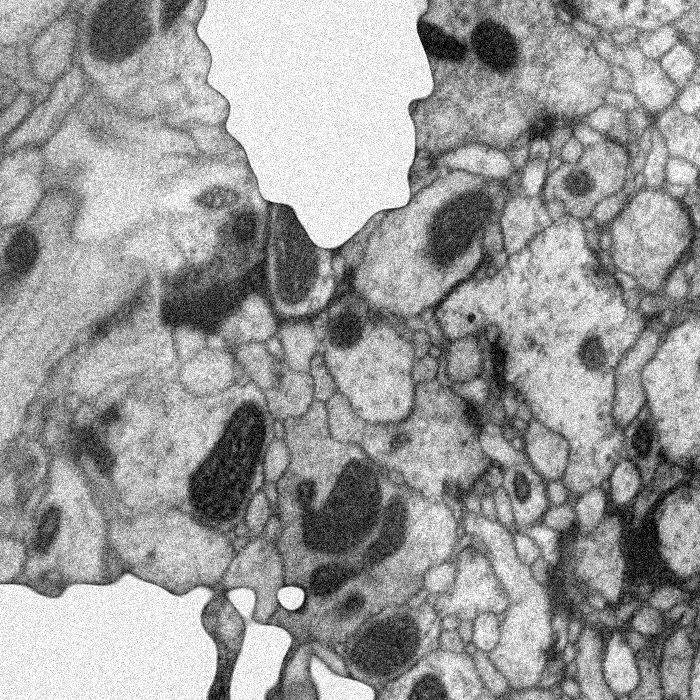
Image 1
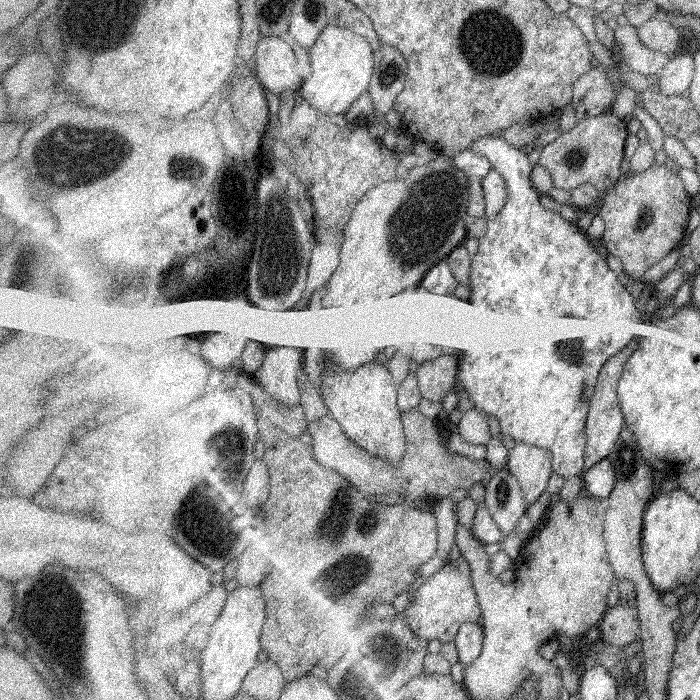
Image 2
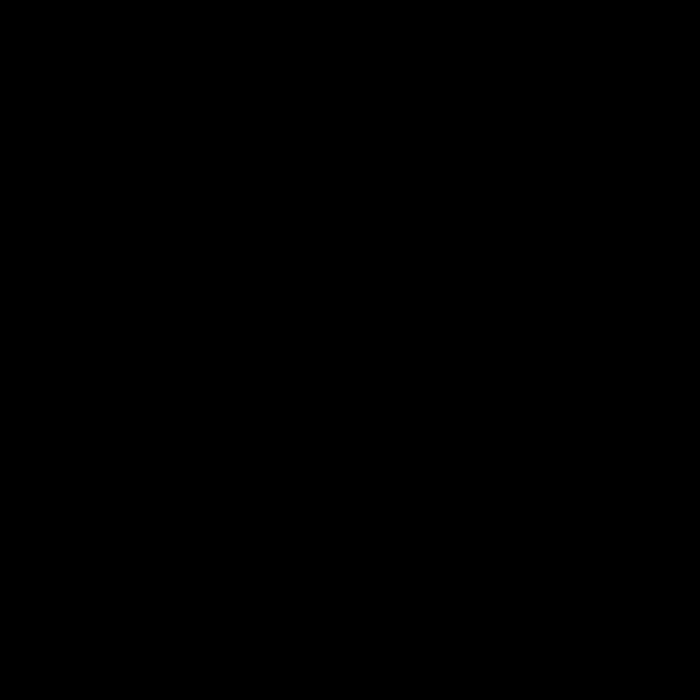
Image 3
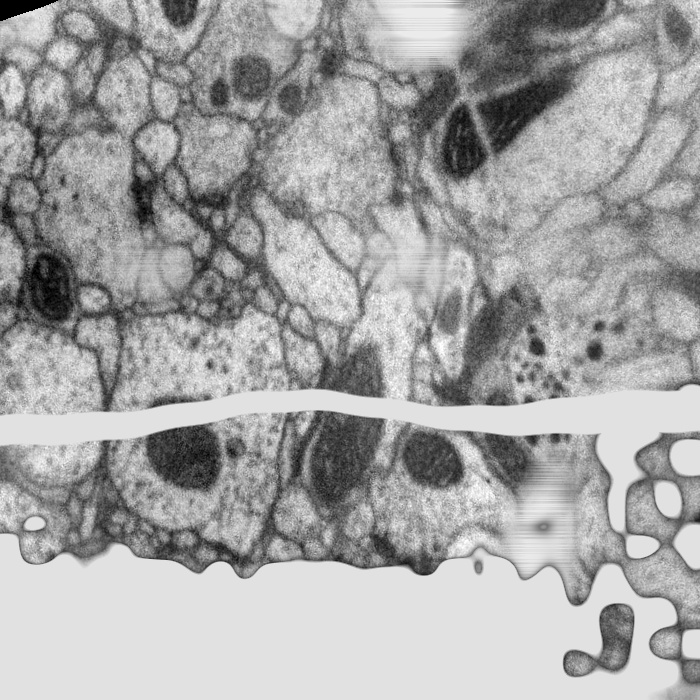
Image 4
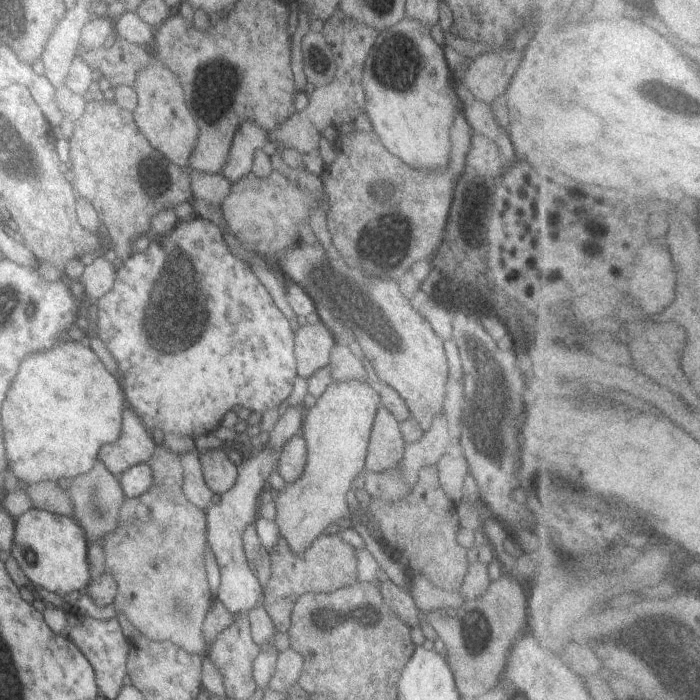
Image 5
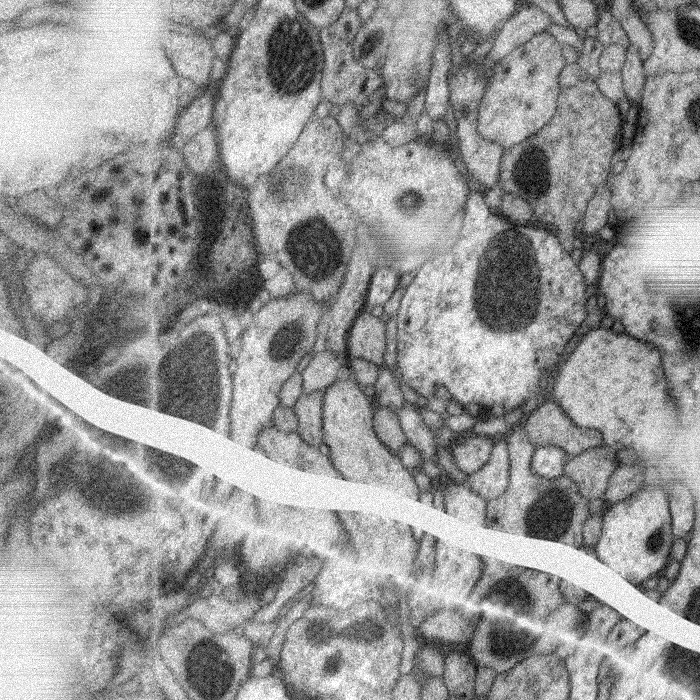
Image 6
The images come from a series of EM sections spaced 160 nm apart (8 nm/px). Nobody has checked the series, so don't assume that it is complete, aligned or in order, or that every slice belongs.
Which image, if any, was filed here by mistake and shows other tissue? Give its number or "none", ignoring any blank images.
none

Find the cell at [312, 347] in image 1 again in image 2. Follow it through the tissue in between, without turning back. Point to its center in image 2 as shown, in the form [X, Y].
[279, 376]

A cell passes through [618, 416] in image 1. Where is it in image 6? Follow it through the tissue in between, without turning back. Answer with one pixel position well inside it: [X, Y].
[549, 425]

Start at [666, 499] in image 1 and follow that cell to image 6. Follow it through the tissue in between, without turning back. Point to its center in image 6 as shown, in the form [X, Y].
[638, 537]

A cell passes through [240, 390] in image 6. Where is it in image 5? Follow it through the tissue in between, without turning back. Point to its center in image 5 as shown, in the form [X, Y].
[404, 354]

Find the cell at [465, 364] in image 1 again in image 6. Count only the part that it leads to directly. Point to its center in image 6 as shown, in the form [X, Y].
[368, 341]

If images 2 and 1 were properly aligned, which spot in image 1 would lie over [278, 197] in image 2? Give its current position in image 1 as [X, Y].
[282, 220]

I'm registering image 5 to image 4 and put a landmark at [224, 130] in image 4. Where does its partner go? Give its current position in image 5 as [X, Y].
[303, 588]

